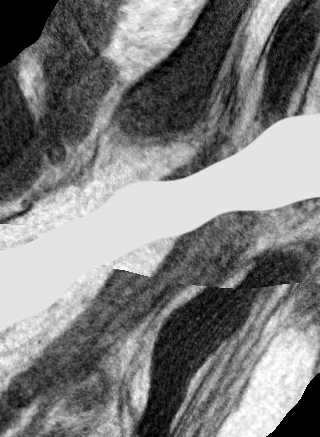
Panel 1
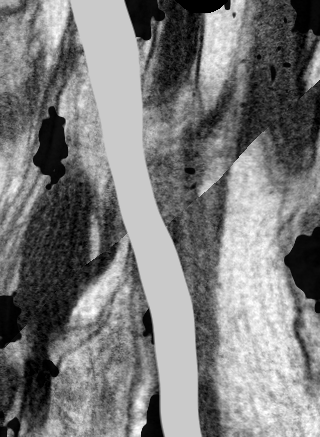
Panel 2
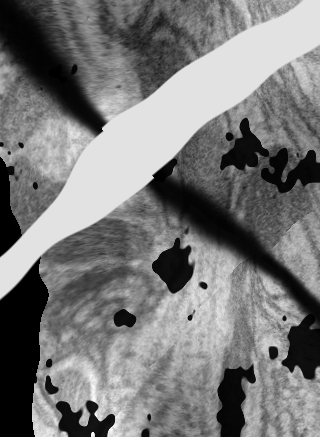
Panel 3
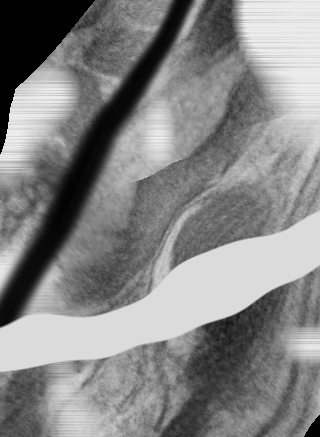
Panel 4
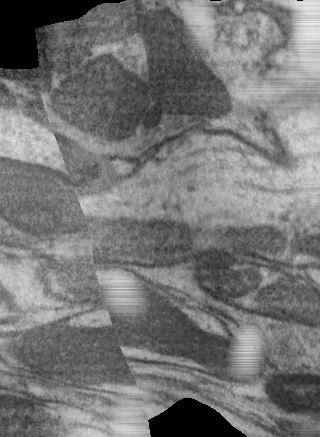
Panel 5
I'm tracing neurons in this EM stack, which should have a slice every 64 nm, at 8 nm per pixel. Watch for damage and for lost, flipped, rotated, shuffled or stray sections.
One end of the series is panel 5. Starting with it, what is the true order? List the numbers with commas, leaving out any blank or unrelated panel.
5, 1, 2, 4, 3

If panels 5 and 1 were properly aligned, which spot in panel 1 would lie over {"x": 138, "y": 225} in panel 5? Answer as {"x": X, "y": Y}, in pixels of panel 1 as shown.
{"x": 165, "y": 271}

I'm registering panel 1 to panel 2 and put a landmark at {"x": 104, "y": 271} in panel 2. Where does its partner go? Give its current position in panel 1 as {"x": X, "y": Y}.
{"x": 154, "y": 347}

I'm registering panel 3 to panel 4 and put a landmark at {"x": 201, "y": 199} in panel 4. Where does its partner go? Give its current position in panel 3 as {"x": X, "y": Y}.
{"x": 239, "y": 189}

